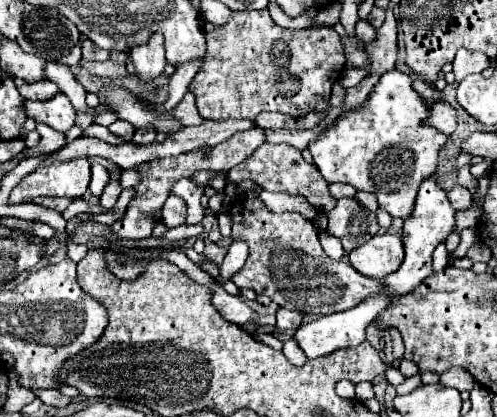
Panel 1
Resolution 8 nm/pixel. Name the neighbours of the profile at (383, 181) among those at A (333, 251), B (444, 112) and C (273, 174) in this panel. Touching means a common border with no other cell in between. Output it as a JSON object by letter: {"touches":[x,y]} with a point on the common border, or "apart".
{"A":"apart","B":{"touches":[433,126]},"C":{"touches":[321,173]}}

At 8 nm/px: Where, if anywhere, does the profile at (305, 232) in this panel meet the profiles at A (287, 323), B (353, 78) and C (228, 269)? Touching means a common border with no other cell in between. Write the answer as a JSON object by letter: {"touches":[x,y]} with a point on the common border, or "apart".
{"A":{"touches":[292,309]},"B":"apart","C":{"touches":[247,256]}}

